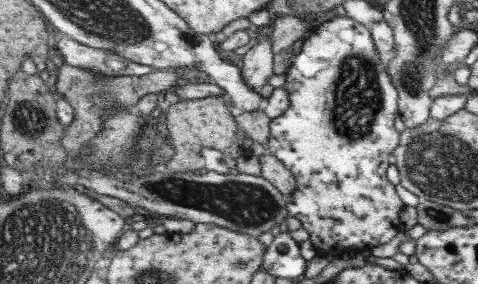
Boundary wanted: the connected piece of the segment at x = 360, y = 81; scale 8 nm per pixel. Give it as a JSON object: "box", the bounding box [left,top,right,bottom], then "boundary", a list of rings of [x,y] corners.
{"box":[266,17,405,257],"boundary":[[[329,17],[316,24],[303,41],[303,46],[299,54],[295,55],[292,65],[286,72],[287,79],[284,84],[286,91],[290,96],[290,107],[284,113],[284,116],[277,117],[271,121],[271,136],[266,144],[267,152],[277,157],[282,164],[288,169],[294,171],[297,179],[297,190],[289,196],[290,216],[299,219],[303,223],[303,227],[310,232],[312,243],[317,247],[318,255],[330,255],[337,257],[340,253],[348,253],[357,251],[359,253],[369,254],[373,247],[388,243],[392,237],[402,235],[405,230],[403,223],[400,221],[399,213],[403,208],[402,200],[396,195],[395,186],[388,180],[384,172],[388,167],[387,155],[393,152],[398,145],[399,133],[394,128],[394,119],[397,113],[397,97],[398,93],[394,89],[394,85],[390,83],[384,66],[386,59],[381,59],[377,53],[377,47],[373,43],[372,33],[368,27],[356,23],[352,19],[346,17]]]}

